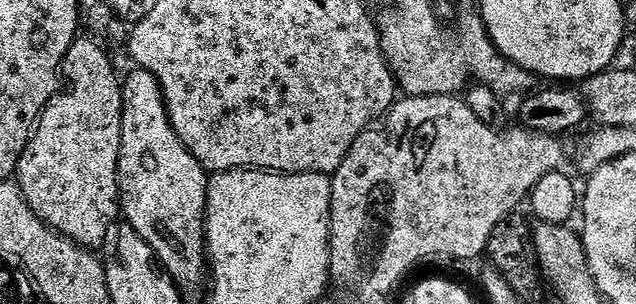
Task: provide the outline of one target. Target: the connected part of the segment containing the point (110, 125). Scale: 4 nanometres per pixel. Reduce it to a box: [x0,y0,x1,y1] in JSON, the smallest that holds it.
[18,36,124,248]

